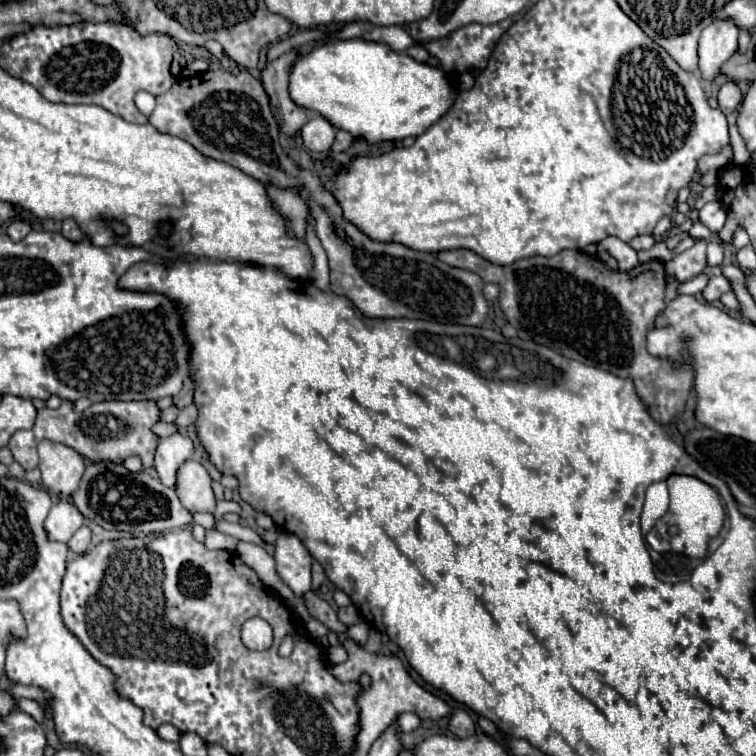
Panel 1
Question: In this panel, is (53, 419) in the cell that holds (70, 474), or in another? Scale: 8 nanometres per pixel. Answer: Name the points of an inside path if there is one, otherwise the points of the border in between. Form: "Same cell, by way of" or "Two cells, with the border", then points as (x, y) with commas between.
Two cells, with the border (38, 467), (37, 445), (42, 440), (47, 439), (74, 448), (78, 454), (81, 454), (86, 459), (86, 462)

